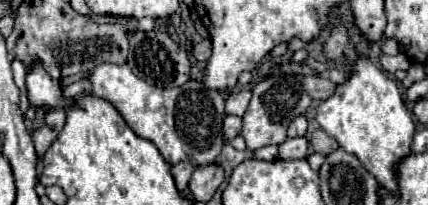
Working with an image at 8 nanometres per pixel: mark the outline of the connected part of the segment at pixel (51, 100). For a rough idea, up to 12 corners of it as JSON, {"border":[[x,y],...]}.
{"border":[[40,64],[28,70],[28,98],[46,110],[70,108],[60,82]]}

